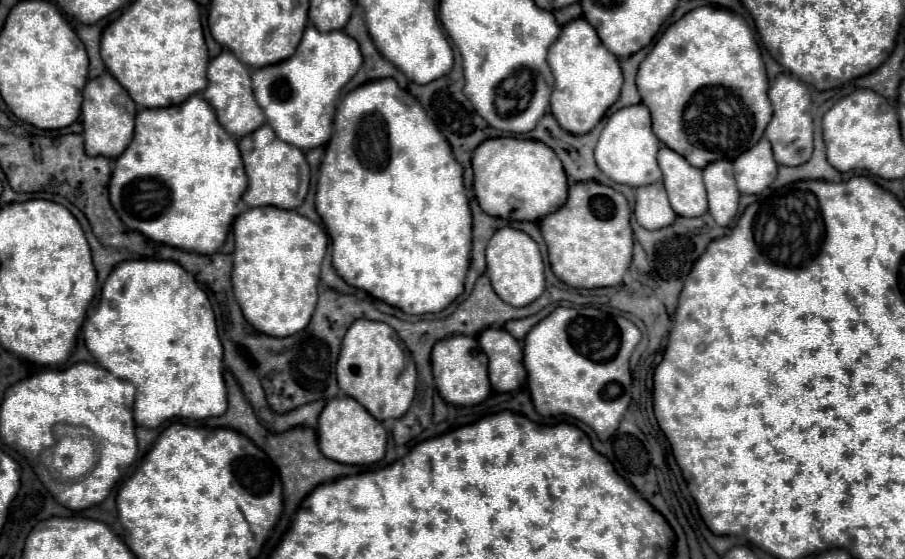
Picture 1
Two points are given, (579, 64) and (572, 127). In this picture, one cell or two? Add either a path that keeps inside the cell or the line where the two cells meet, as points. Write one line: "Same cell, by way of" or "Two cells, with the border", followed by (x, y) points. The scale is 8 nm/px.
Same cell, by way of (580, 96)

